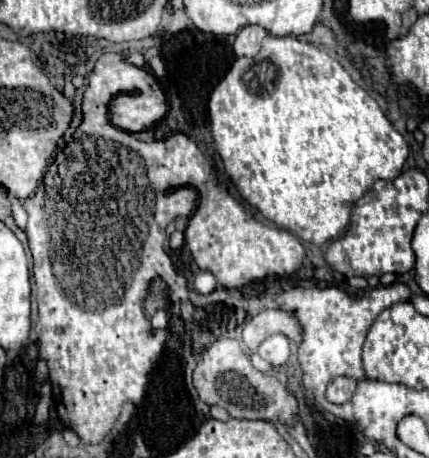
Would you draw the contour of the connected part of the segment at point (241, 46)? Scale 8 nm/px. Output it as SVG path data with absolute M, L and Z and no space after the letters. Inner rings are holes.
M244 26L234 40L234 54L236 56L256 56L260 44L268 32L262 26Z

